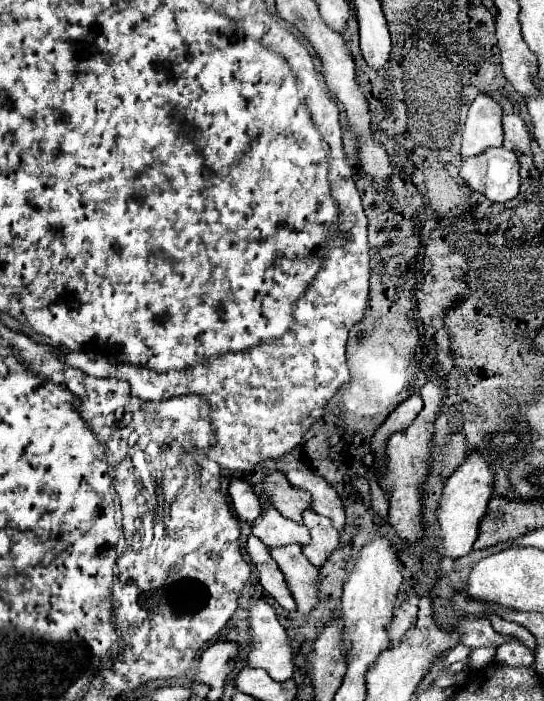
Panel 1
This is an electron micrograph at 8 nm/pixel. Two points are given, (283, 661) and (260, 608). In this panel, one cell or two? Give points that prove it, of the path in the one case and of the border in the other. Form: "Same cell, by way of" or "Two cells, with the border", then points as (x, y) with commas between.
Same cell, by way of (256, 622)

